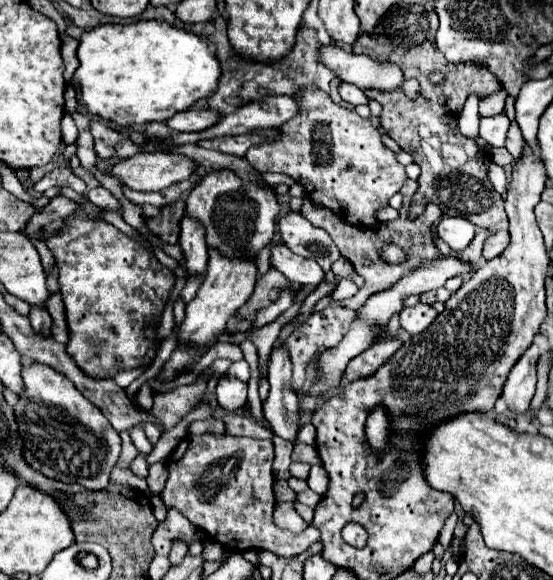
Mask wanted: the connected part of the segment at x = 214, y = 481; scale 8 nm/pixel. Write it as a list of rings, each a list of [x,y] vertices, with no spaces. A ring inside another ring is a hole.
[[[210,434],[184,436],[166,462],[170,474],[160,496],[168,508],[178,508],[192,524],[204,530],[224,550],[244,552],[252,548],[292,558],[318,542],[320,534],[312,524],[302,534],[286,532],[274,524],[272,460],[274,446],[270,440],[234,438],[228,434],[224,434],[222,438],[214,438]],[[204,474],[212,476],[208,476],[206,480]]]

